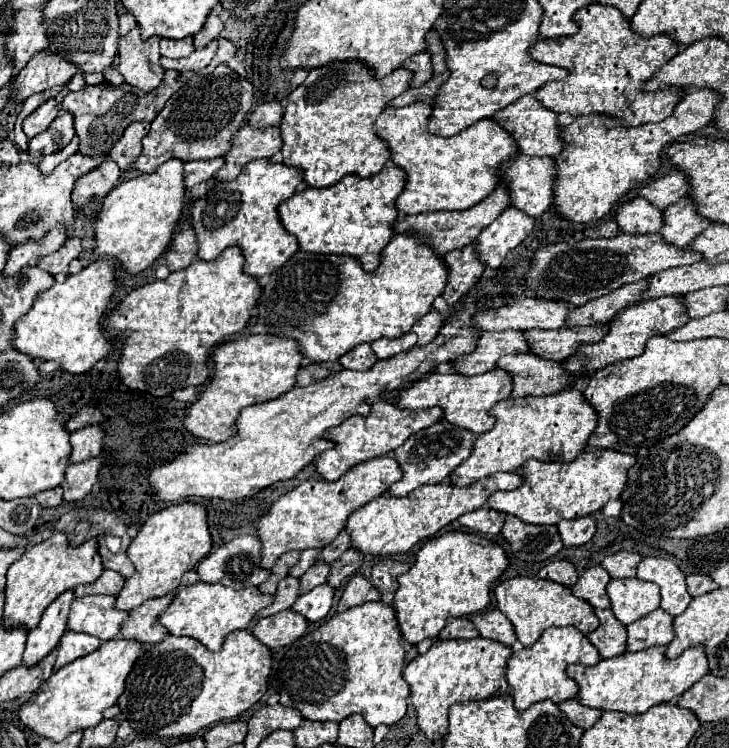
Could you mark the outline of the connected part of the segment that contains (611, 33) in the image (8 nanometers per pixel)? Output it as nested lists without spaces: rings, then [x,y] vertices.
[[[598,2],[580,8],[574,14],[574,22],[580,26],[578,34],[562,40],[538,40],[530,48],[530,58],[542,64],[554,64],[566,68],[570,74],[562,82],[546,82],[534,92],[536,100],[560,114],[606,114],[618,118],[624,128],[640,126],[646,122],[660,122],[678,104],[680,90],[664,88],[658,92],[642,92],[642,84],[672,56],[678,54],[678,46],[668,36],[654,36],[650,40],[636,36],[630,30],[628,20],[614,8]]]

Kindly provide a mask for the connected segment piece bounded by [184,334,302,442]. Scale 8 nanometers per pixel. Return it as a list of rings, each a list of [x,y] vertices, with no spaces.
[[[270,334],[242,336],[216,346],[212,352],[212,380],[190,406],[188,416],[184,418],[184,428],[206,442],[224,442],[226,438],[232,438],[234,420],[240,410],[286,394],[296,382],[300,362],[302,356],[298,356],[294,340],[282,340]]]

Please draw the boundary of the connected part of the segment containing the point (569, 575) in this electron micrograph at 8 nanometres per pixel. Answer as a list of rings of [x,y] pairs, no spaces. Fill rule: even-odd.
[[[554,560],[554,562],[550,562],[548,566],[544,566],[538,572],[538,576],[544,578],[544,580],[558,582],[558,584],[568,586],[568,588],[572,588],[576,584],[576,580],[578,580],[578,574],[576,574],[574,564],[570,564],[566,560]]]

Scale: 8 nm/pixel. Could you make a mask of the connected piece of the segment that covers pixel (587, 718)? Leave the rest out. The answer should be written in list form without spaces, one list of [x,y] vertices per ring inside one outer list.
[[[572,698],[570,700],[564,700],[558,704],[560,712],[578,728],[582,730],[588,730],[592,728],[592,724],[600,718],[602,712],[594,712],[594,708],[582,708],[582,704],[572,704]]]

